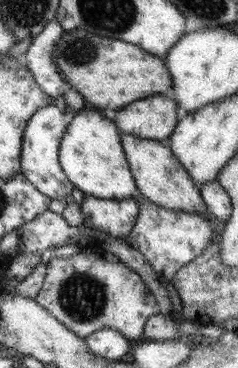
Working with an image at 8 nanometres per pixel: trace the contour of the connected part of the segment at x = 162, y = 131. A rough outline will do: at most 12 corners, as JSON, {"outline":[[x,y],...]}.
{"outline":[[174,99],[131,102],[110,117],[120,133],[167,142],[179,123]]}

